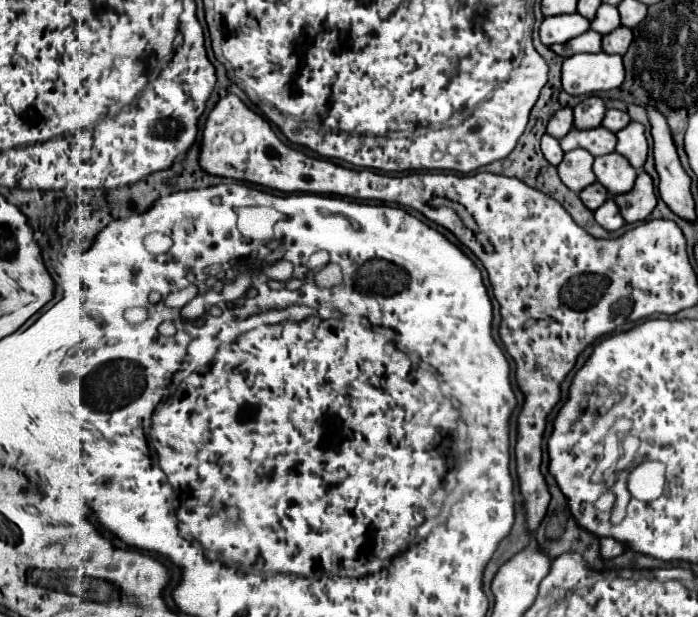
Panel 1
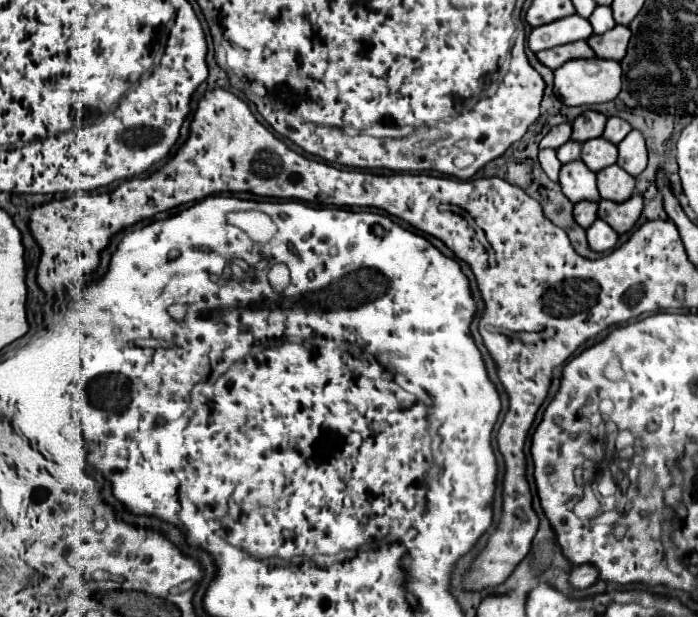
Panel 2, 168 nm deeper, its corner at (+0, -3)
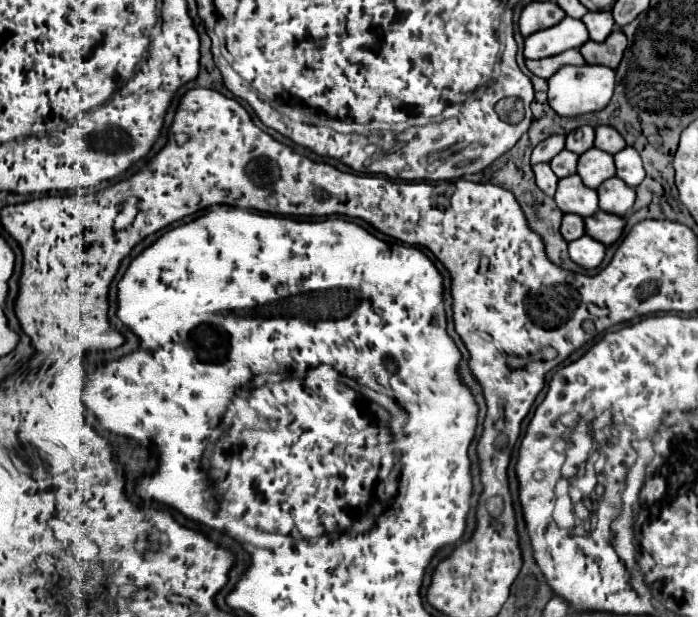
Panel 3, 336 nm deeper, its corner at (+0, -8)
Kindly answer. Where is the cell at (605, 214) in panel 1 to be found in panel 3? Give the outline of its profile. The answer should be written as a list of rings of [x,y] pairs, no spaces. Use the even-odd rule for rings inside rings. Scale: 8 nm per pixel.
[[[588,234],[570,242],[568,250],[570,250],[570,258],[584,268],[596,268],[606,254],[606,246]]]

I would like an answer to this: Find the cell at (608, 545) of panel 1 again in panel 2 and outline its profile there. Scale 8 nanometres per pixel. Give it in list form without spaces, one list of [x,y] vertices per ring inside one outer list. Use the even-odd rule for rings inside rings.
[[[576,567],[574,571],[570,571],[568,583],[572,589],[586,589],[596,579],[598,579],[598,571],[594,571],[594,567]]]

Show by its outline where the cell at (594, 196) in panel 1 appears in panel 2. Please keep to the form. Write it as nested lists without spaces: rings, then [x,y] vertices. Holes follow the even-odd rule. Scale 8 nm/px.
[[[580,201],[574,205],[574,221],[588,229],[594,221],[596,221],[596,211],[598,211],[598,203],[590,203],[590,201]]]

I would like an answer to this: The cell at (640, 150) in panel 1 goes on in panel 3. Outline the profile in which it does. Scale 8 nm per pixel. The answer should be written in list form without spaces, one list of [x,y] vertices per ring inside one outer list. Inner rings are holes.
[[[626,146],[622,152],[614,154],[616,160],[616,176],[622,178],[628,186],[636,188],[644,180],[644,168],[640,160],[640,152],[632,146]]]

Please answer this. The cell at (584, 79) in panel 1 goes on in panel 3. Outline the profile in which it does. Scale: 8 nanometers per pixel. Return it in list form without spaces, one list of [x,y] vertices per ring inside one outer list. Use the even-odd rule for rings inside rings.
[[[566,66],[560,72],[556,72],[552,78],[548,78],[548,102],[560,116],[578,116],[586,112],[572,112],[572,110],[590,110],[598,112],[608,106],[612,94],[614,94],[614,82],[616,72],[606,66]]]

